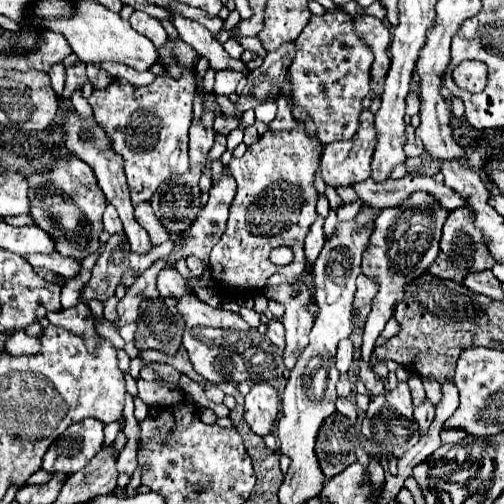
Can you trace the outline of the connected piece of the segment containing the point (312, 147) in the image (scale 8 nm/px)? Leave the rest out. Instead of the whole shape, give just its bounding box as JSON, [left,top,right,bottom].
[209,121,323,297]

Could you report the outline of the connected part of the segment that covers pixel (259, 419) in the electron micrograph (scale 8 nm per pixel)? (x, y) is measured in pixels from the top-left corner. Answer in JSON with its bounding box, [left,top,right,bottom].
[245,383,279,437]

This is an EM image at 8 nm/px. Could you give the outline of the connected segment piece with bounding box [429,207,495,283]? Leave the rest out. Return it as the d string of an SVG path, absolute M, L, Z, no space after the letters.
M461 207L449 213L445 227L443 227L443 237L441 237L441 249L433 265L429 267L429 273L439 279L453 279L461 283L465 275L471 271L483 271L491 269L495 265L495 259L491 259L491 251L487 251L487 243L483 243L483 231L475 229L473 219L471 219L471 209Z

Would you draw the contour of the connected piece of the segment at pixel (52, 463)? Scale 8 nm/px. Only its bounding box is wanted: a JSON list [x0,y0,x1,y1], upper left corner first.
[43,419,103,473]

